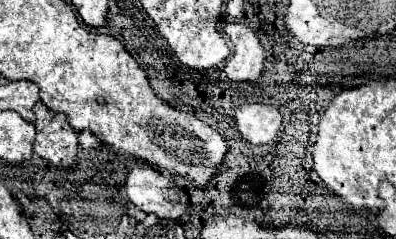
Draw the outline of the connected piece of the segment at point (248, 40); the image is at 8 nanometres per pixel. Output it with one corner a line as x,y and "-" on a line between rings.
230,22
224,24
224,32
234,46
232,60
228,60
224,66
226,76
234,82
244,82
244,78
258,78
264,70
266,56
254,30
244,24

